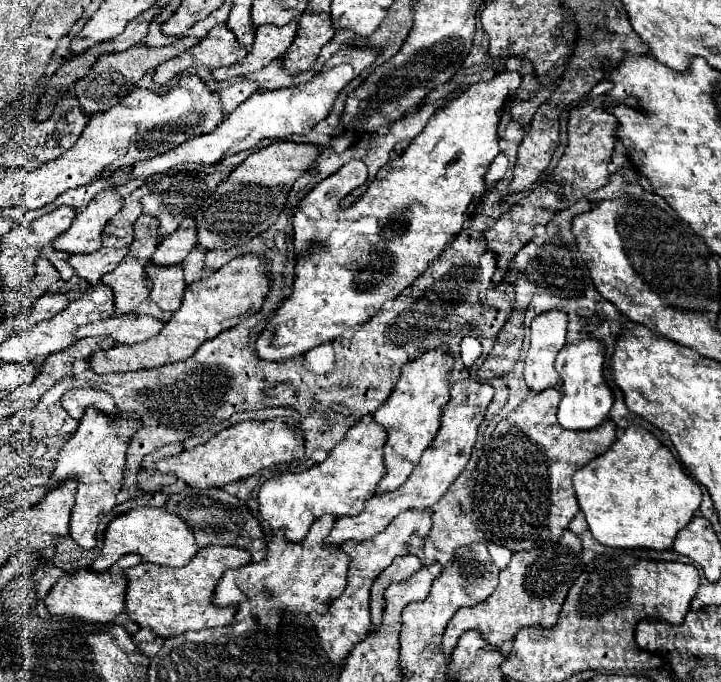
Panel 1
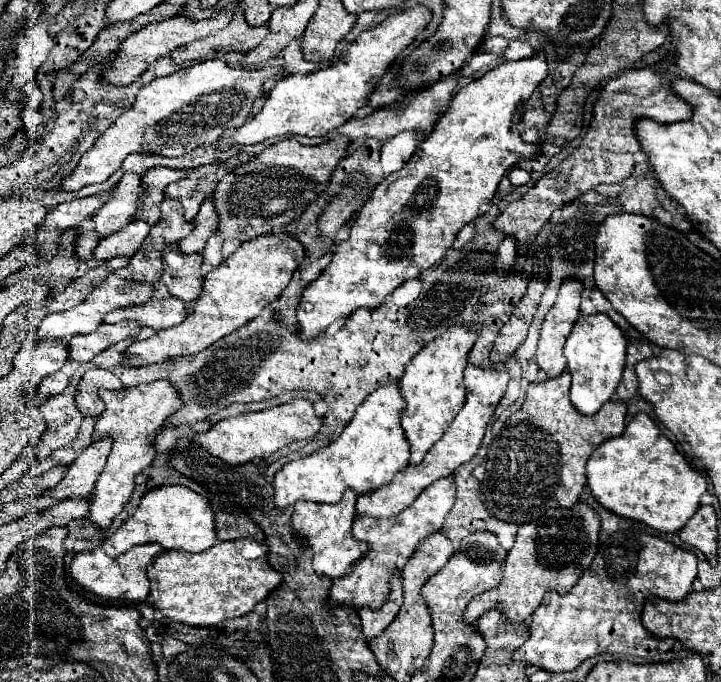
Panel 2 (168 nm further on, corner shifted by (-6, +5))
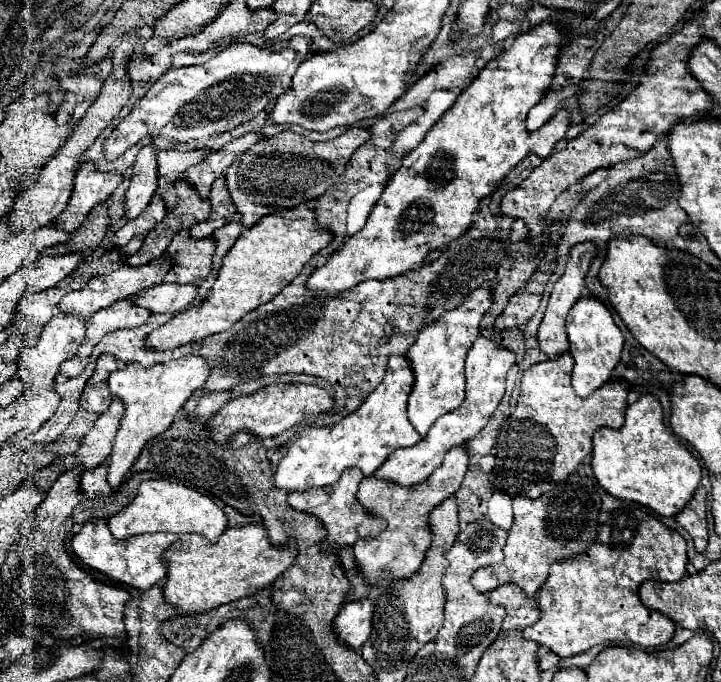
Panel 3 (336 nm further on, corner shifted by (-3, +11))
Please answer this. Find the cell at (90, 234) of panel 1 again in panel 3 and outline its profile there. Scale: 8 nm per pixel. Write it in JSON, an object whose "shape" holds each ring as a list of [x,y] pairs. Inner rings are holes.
{"shape":[[[148,144],[140,148],[134,170],[132,170],[132,180],[130,188],[126,192],[126,218],[132,220],[136,218],[152,200],[154,192],[158,186],[158,156],[154,144]]]}

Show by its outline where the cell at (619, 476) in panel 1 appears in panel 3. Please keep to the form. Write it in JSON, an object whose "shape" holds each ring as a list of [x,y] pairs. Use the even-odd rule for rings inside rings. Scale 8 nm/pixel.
{"shape":[[[642,394],[628,406],[626,424],[622,428],[600,428],[596,432],[592,470],[608,494],[644,504],[660,516],[674,516],[684,508],[702,478],[700,462],[666,430],[662,406],[654,394]]]}

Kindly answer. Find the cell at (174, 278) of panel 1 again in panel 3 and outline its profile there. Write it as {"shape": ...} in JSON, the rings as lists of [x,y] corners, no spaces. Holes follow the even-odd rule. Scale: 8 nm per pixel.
{"shape":[[[180,230],[170,246],[168,254],[172,256],[172,270],[178,276],[178,282],[202,282],[212,272],[212,254],[216,248],[214,238],[192,240],[190,230]]]}

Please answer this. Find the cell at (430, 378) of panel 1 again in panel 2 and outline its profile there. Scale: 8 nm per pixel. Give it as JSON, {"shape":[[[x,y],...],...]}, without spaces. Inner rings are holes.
{"shape":[[[451,326],[445,334],[429,342],[407,364],[405,374],[399,380],[399,392],[405,400],[405,410],[401,412],[401,426],[411,446],[409,466],[417,466],[423,460],[425,452],[443,436],[451,420],[463,408],[465,402],[463,370],[467,366],[467,354],[475,340],[477,334],[469,326]]]}

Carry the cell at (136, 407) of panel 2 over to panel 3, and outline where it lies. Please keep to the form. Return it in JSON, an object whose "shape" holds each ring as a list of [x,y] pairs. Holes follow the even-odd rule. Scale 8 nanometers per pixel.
{"shape":[[[188,354],[178,360],[154,364],[152,368],[144,368],[140,364],[128,364],[110,374],[108,386],[112,394],[116,398],[122,398],[126,404],[126,414],[120,422],[120,430],[114,440],[114,450],[108,458],[108,482],[112,484],[114,490],[120,488],[122,478],[132,468],[146,442],[158,436],[160,432],[168,430],[168,426],[180,412],[182,404],[192,396],[192,392],[204,388],[208,376],[210,376],[210,364],[198,354]]]}

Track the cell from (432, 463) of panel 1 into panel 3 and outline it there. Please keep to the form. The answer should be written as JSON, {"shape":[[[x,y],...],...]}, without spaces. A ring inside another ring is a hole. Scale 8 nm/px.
{"shape":[[[478,336],[472,350],[466,358],[466,400],[460,408],[454,412],[448,412],[440,416],[430,432],[414,446],[400,448],[388,456],[388,460],[376,470],[376,478],[398,482],[400,486],[414,486],[424,482],[444,460],[446,452],[454,446],[462,446],[468,440],[472,440],[490,420],[494,410],[498,408],[504,388],[506,388],[506,372],[514,364],[514,352],[510,348],[504,348],[484,336]]]}

